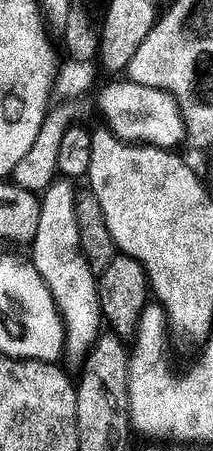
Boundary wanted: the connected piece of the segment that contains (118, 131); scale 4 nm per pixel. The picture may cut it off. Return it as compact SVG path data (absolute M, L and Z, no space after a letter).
M123 80L106 87L98 102L106 120L107 129L121 142L150 145L160 149L177 149L185 143L186 128L178 101L165 90L146 88L131 80Z

